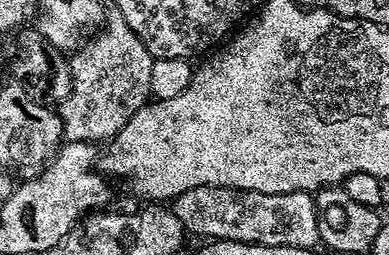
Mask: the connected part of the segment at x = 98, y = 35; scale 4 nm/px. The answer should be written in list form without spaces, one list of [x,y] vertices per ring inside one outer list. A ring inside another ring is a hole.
[[[122,17],[108,18],[101,29],[96,30],[70,56],[69,62],[71,92],[57,107],[66,142],[99,145],[111,140],[117,132],[125,129],[129,117],[133,117],[133,113],[152,98],[149,76],[153,59],[141,37],[133,33]]]

